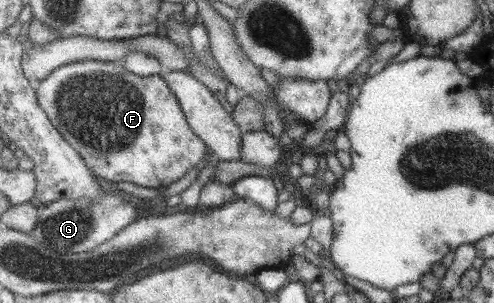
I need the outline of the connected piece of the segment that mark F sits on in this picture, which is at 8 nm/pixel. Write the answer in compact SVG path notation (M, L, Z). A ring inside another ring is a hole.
M76 61L76 63L68 63L62 67L53 70L45 79L40 80L40 86L35 90L37 104L44 111L47 119L56 132L61 135L61 138L72 147L72 149L84 160L88 169L96 176L102 177L110 183L110 181L128 181L134 185L142 186L143 188L164 188L166 189L171 183L182 179L186 175L186 171L195 167L198 161L203 160L205 143L190 130L186 119L180 110L176 97L168 90L168 86L164 83L164 79L160 75L141 77L128 73L122 67L121 61Z

